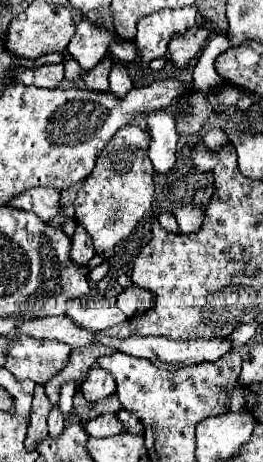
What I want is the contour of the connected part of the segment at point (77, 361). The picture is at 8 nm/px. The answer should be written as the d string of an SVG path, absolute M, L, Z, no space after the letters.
M87 347L87 349L75 349L71 353L71 359L67 363L67 367L57 373L49 383L45 383L45 393L49 397L49 401L53 405L59 403L59 387L67 381L80 382L89 373L89 368L92 366L99 357L110 356L113 354L111 349L107 347Z

